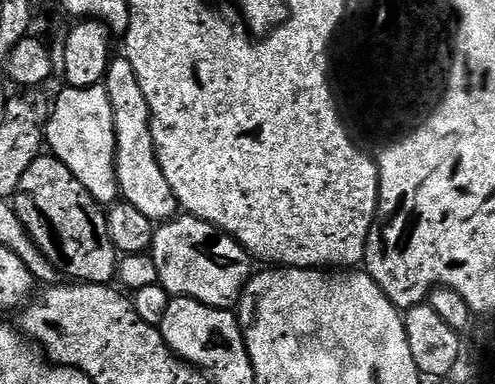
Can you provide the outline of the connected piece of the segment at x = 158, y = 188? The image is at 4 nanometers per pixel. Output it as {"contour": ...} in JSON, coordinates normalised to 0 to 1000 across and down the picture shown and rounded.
{"contour":[[[248,146],[228,148],[210,190],[206,216],[214,229],[214,250],[222,255],[222,281],[230,297],[230,344],[234,346],[234,466],[242,492],[242,516],[271,531],[287,563],[301,568],[309,583],[337,578],[358,565],[364,526],[352,510],[352,490],[327,458],[327,432],[319,427],[319,406],[311,385],[303,276],[295,271],[295,250],[271,198],[271,177],[263,156]]]}

